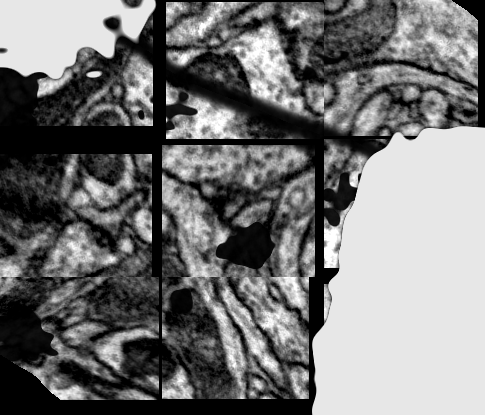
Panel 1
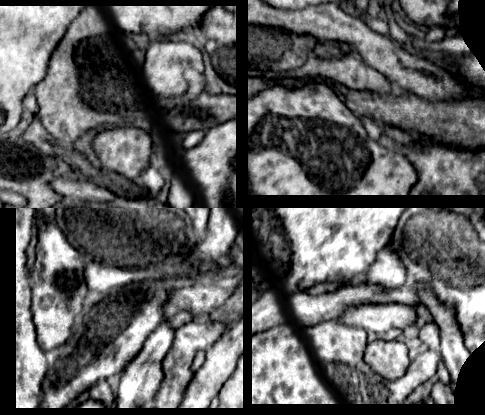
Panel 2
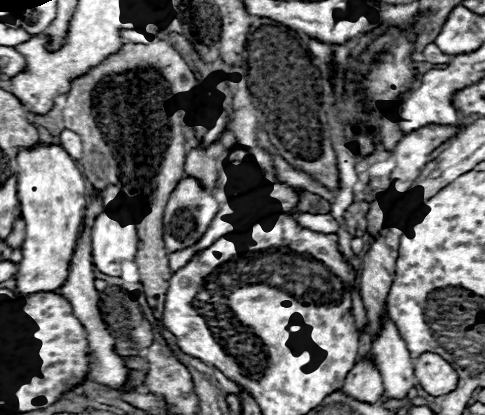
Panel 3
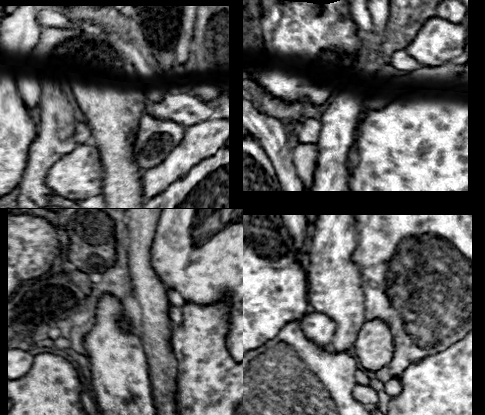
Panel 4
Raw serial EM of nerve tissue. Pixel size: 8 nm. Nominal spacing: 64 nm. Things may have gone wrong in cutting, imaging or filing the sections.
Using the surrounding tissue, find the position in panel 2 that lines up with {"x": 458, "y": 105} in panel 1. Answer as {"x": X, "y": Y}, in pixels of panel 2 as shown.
{"x": 445, "y": 381}

